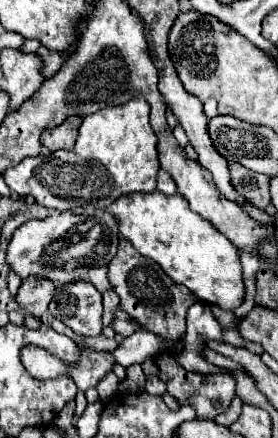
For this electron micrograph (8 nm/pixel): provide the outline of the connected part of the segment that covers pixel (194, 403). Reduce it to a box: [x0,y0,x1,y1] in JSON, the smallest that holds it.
[156,351,236,419]

